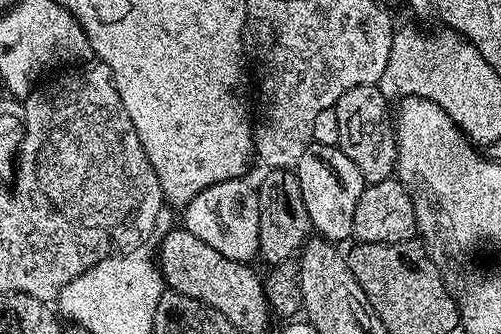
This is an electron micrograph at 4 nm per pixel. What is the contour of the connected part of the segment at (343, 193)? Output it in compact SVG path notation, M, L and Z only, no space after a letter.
M311 141L304 148L304 156L300 156L296 173L311 227L328 242L342 244L346 237L349 239L354 233L352 216L364 185L360 168L356 168L356 164L352 164L352 160L348 160L337 146Z

